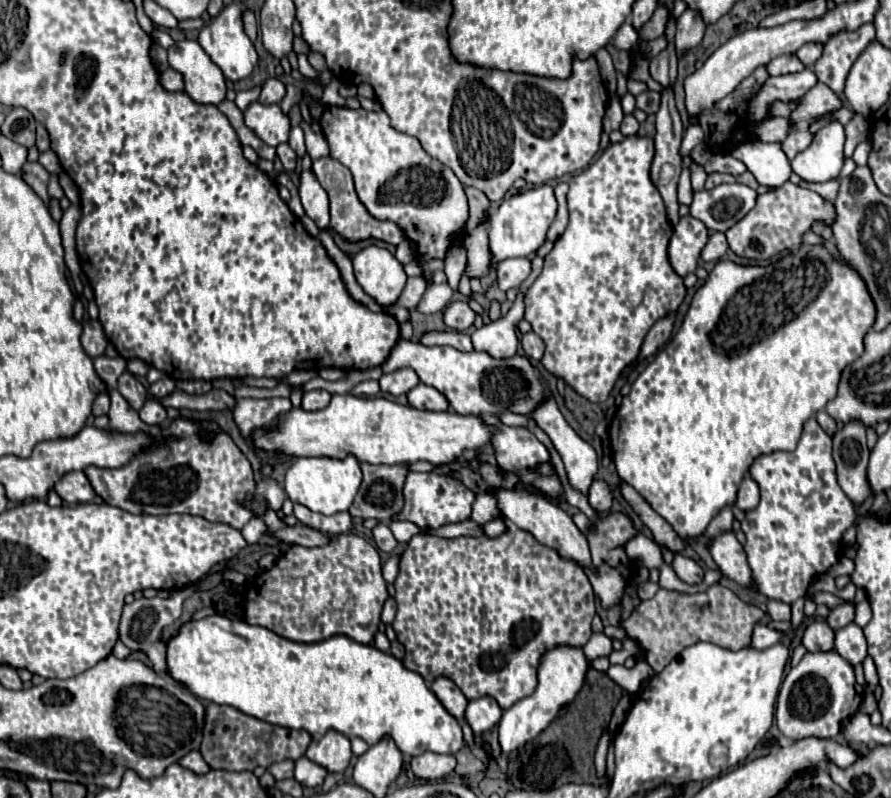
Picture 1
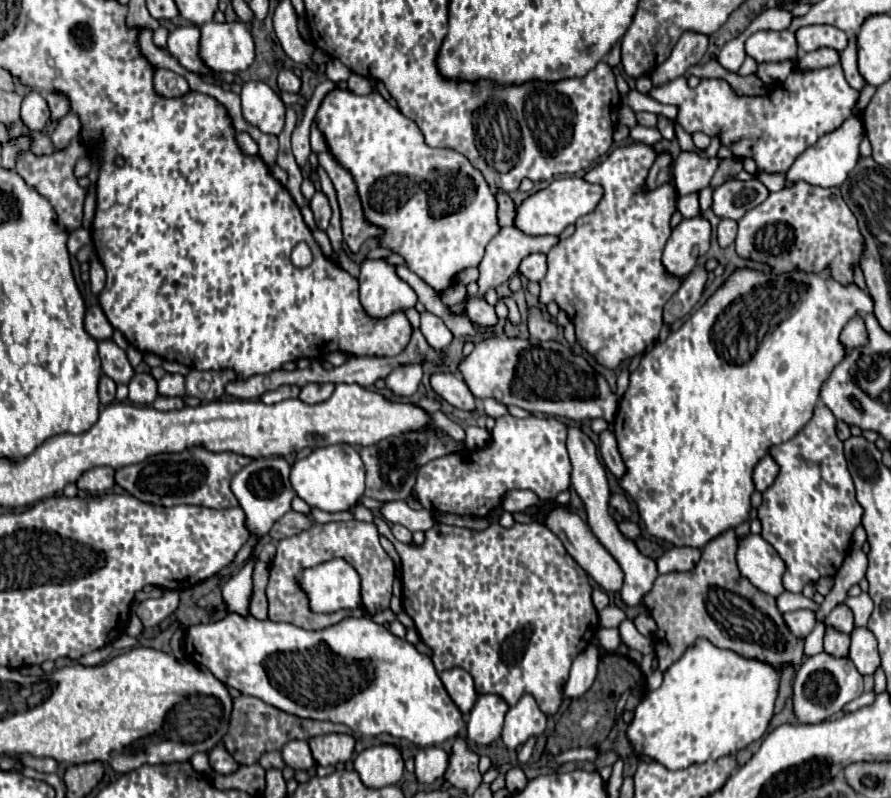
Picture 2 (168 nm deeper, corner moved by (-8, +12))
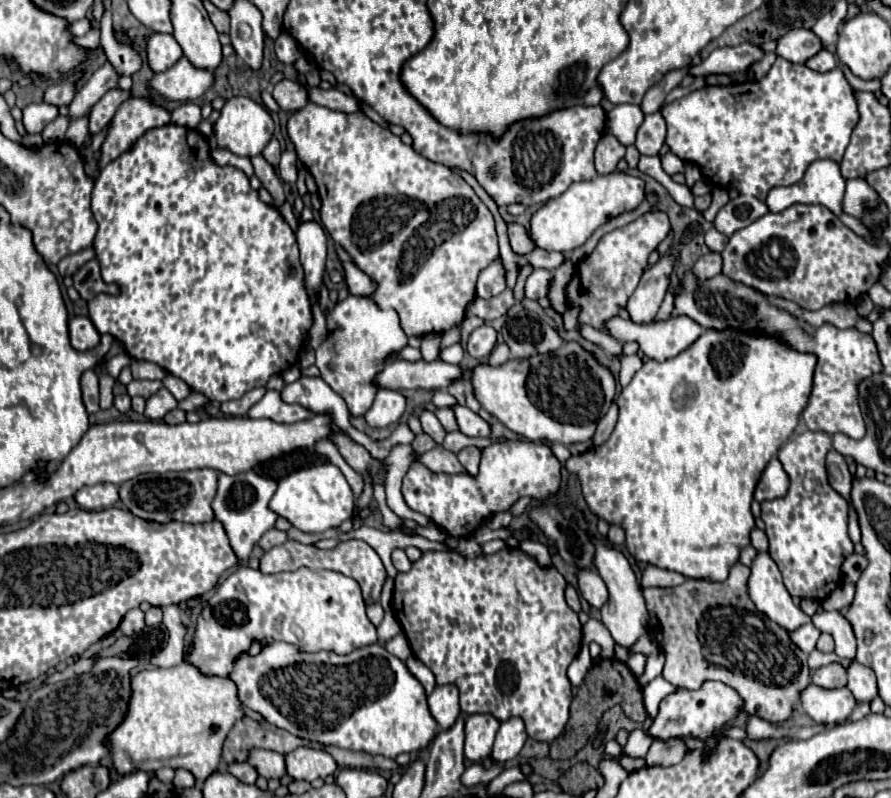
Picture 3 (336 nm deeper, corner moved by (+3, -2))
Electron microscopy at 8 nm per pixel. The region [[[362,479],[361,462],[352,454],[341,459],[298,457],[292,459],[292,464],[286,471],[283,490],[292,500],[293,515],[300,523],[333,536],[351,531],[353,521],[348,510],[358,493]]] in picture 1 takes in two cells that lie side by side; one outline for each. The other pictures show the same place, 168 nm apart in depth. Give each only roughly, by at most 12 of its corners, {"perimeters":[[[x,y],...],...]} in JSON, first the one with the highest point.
{"perimeters":[[[298,457],[283,490],[292,502],[330,516],[348,511],[361,462]],[[294,502],[293,515],[303,525],[331,536],[353,526],[348,511],[328,516]]]}

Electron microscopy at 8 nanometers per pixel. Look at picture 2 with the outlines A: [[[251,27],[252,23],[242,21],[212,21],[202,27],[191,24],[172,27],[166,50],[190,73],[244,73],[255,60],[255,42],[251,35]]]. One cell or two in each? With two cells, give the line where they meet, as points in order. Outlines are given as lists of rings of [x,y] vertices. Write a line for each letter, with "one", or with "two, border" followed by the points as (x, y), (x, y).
A: two, border (199, 27), (200, 34), (197, 54), (202, 63), (211, 72)

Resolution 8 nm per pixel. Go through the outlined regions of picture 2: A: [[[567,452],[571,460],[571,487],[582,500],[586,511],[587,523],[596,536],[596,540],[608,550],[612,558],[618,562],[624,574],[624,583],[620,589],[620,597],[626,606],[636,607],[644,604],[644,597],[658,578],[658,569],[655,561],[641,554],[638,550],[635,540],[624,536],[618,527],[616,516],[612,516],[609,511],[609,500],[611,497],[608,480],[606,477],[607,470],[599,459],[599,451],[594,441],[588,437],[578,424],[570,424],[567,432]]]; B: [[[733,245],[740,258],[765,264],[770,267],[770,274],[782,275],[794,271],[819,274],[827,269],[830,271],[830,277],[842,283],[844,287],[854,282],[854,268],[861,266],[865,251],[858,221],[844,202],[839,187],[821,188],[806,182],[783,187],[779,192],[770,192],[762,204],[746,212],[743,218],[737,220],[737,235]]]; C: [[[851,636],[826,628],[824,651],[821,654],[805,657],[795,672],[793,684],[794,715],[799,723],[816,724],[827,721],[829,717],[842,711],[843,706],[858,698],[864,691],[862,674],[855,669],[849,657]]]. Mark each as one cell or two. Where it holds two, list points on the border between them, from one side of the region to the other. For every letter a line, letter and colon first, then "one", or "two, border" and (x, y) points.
A: one
B: one
C: two, border (824, 651), (834, 656), (848, 657)

